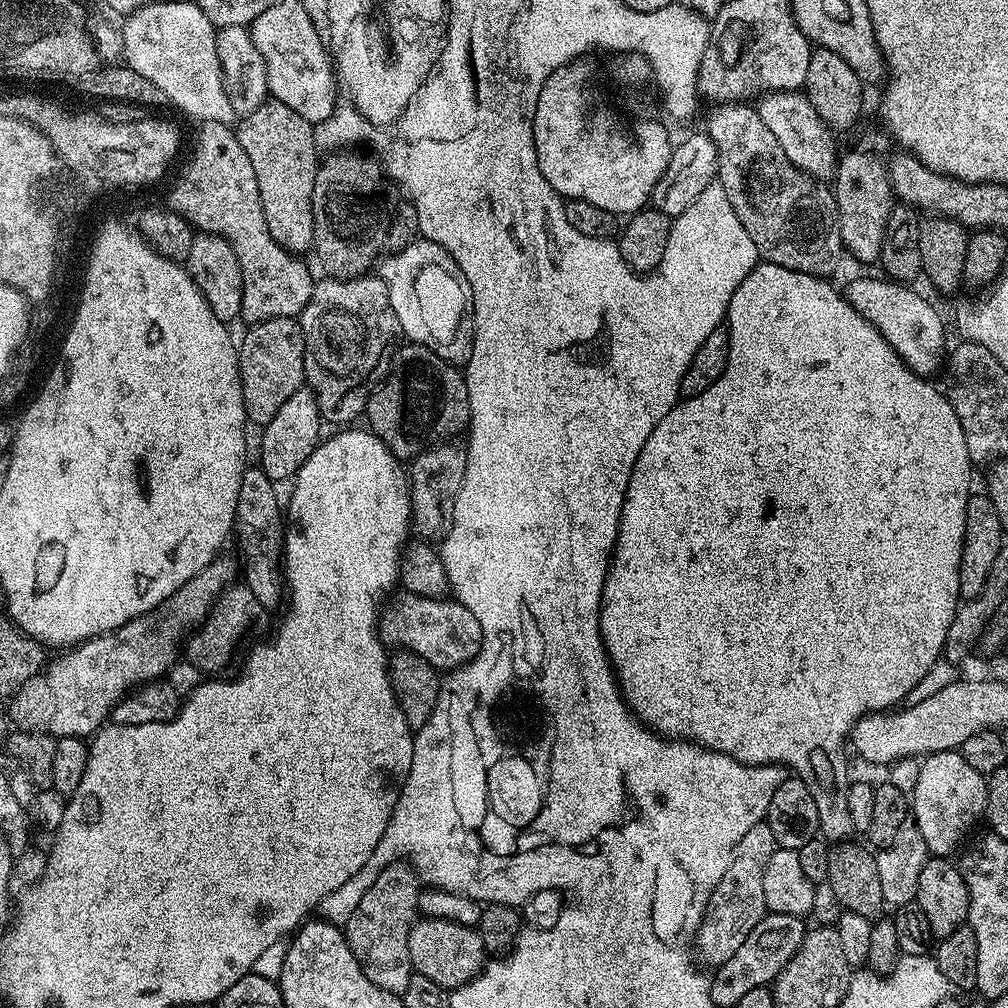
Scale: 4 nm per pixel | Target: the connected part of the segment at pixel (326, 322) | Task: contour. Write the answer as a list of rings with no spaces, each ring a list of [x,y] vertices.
[[[376,274],[355,280],[317,279],[312,285],[310,302],[298,317],[304,339],[304,378],[321,406],[332,404],[339,394],[339,376],[352,376],[345,386],[348,397],[335,412],[321,407],[320,419],[328,422],[337,416],[348,426],[365,415],[368,398],[392,370],[392,360],[402,340],[400,323],[390,304],[388,284]]]

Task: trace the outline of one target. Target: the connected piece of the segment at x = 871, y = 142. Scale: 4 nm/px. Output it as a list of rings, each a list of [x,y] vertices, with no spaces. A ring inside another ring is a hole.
[[[883,131],[868,132],[857,148],[839,157],[834,173],[834,195],[840,241],[844,243],[847,255],[861,260],[864,264],[875,265],[882,254],[882,242],[886,238],[886,222],[894,207],[892,182],[888,178],[888,160],[882,153],[887,150],[890,140]]]

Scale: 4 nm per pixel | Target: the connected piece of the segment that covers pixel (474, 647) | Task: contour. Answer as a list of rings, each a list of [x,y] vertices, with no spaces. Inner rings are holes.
[[[401,595],[383,609],[378,621],[378,635],[381,640],[393,640],[400,644],[396,646],[418,654],[418,658],[437,670],[453,670],[475,658],[483,645],[483,630],[478,624],[478,618],[464,604],[456,598]]]

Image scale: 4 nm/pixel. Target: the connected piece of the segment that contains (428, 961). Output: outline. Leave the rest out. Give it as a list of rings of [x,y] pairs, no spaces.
[[[420,918],[410,930],[410,962],[413,973],[425,975],[445,990],[453,990],[480,974],[486,963],[486,949],[476,928],[467,928],[458,922]]]

